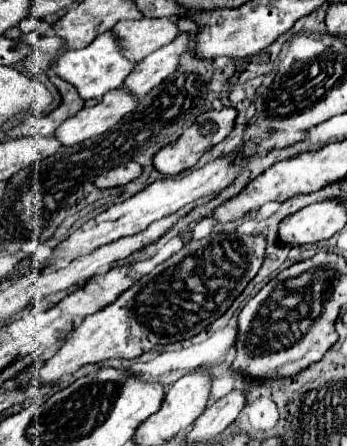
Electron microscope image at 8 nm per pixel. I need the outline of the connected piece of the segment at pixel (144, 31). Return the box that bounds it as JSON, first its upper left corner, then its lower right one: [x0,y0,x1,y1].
[114,18,178,62]

